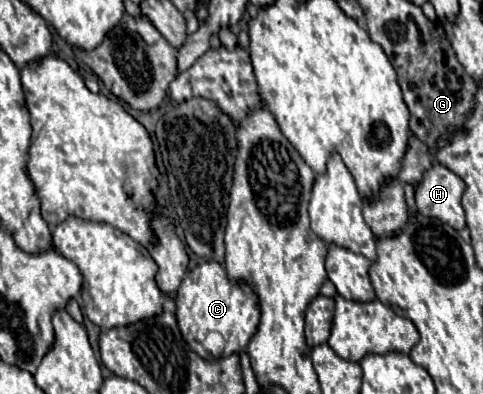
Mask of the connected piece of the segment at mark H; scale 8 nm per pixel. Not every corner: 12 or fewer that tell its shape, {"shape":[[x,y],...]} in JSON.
{"shape":[[434,164],[416,184],[424,216],[462,230],[466,184]]}

